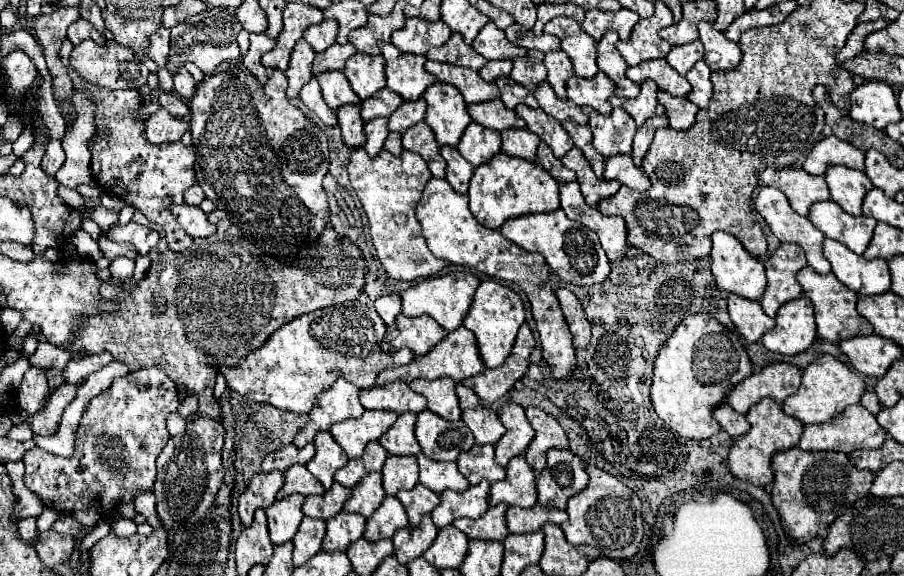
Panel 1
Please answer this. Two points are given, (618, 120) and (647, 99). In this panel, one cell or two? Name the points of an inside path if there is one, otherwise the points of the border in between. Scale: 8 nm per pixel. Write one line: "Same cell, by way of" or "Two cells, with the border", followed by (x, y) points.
Two cells, with the border (614, 108), (624, 109), (632, 117), (632, 120), (635, 120), (636, 126), (638, 128)

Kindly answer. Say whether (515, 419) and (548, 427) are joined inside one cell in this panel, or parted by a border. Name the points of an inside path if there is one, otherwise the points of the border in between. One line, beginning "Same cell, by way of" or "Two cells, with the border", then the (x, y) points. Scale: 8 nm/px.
Two cells, with the border (524, 408), (525, 415), (534, 429), (533, 440), (525, 449), (524, 454)

